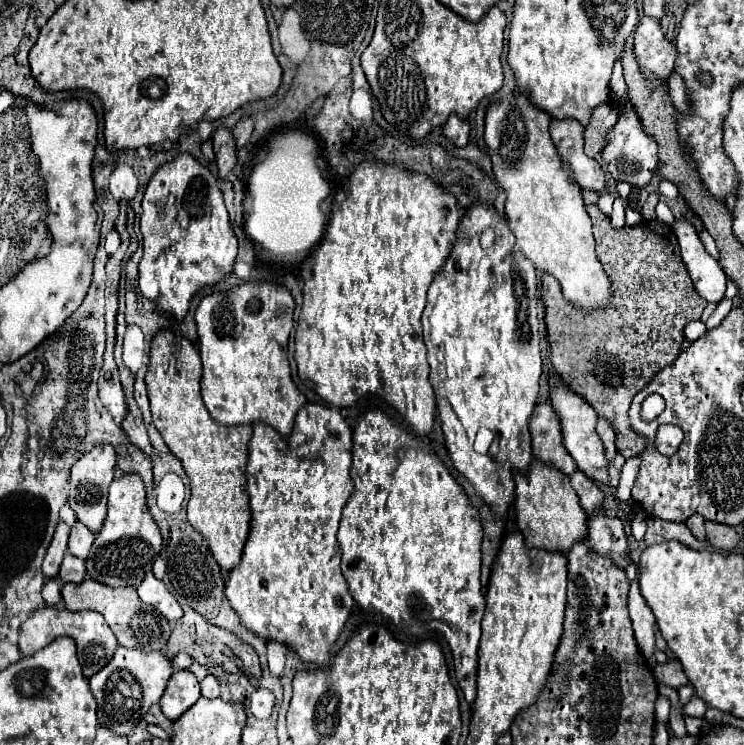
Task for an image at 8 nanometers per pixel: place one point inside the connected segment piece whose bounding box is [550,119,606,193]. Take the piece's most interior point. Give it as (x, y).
(567, 136)

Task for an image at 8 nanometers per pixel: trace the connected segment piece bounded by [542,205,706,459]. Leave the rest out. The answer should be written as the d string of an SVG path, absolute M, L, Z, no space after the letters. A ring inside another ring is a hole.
M590 205L586 209L594 225L596 255L604 271L608 271L612 279L614 305L606 311L592 311L590 315L582 315L582 311L574 311L574 307L570 307L570 303L562 299L562 293L558 291L558 283L554 281L554 277L542 275L542 299L546 303L544 321L548 331L548 343L552 349L554 369L564 379L564 383L572 385L574 391L588 399L588 403L596 409L600 417L608 417L616 433L616 449L622 453L624 459L630 459L640 455L642 447L646 445L646 439L630 431L628 407L632 403L632 397L638 391L642 391L658 375L658 371L676 361L682 347L682 329L688 321L700 319L706 301L700 295L696 295L688 269L680 259L678 239L674 237L674 231L668 225L660 221L648 221L638 227L614 229L610 225L610 219L598 209L598 205Z

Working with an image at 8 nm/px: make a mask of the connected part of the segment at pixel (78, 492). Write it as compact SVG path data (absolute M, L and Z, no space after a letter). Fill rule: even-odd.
M112 445L96 447L90 453L84 453L74 465L70 475L70 493L68 503L74 509L78 521L82 521L92 533L98 533L104 519L106 519L106 501L108 501L108 487L112 483L112 471L116 465L116 451Z

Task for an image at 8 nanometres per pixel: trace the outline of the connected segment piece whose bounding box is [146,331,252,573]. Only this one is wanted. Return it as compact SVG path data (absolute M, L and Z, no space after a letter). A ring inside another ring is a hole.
M160 331L152 339L150 367L146 373L146 387L150 397L150 409L156 429L162 433L168 449L182 461L186 475L190 477L192 495L188 501L188 521L190 525L208 541L208 547L222 571L230 573L244 553L246 539L250 535L250 505L248 505L248 485L246 485L246 465L248 465L248 443L252 437L252 427L218 427L208 415L208 409L200 395L202 363L196 347L182 335L170 331Z

